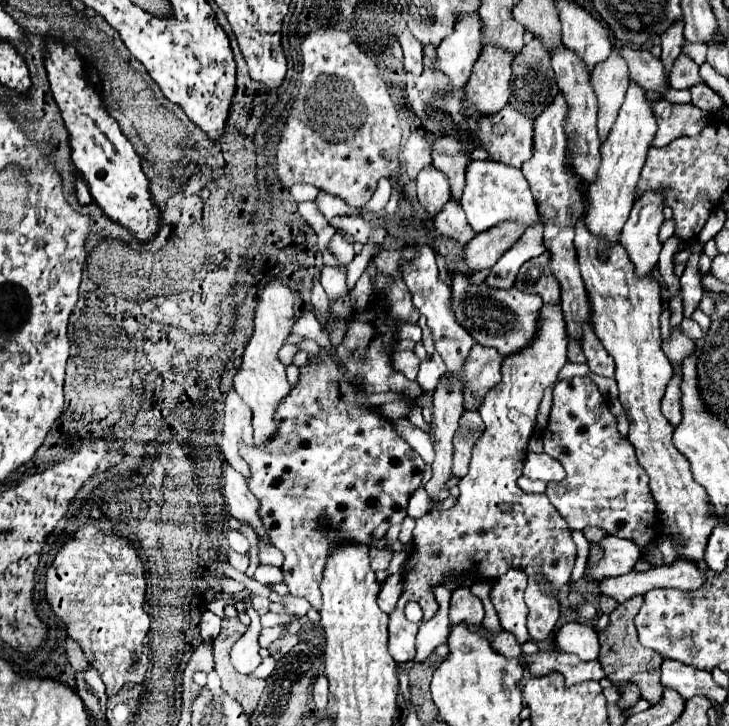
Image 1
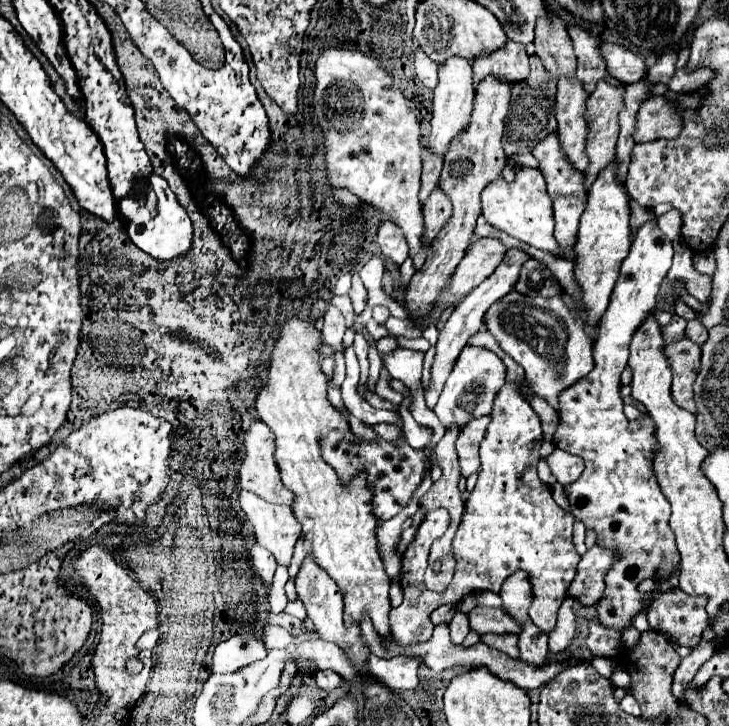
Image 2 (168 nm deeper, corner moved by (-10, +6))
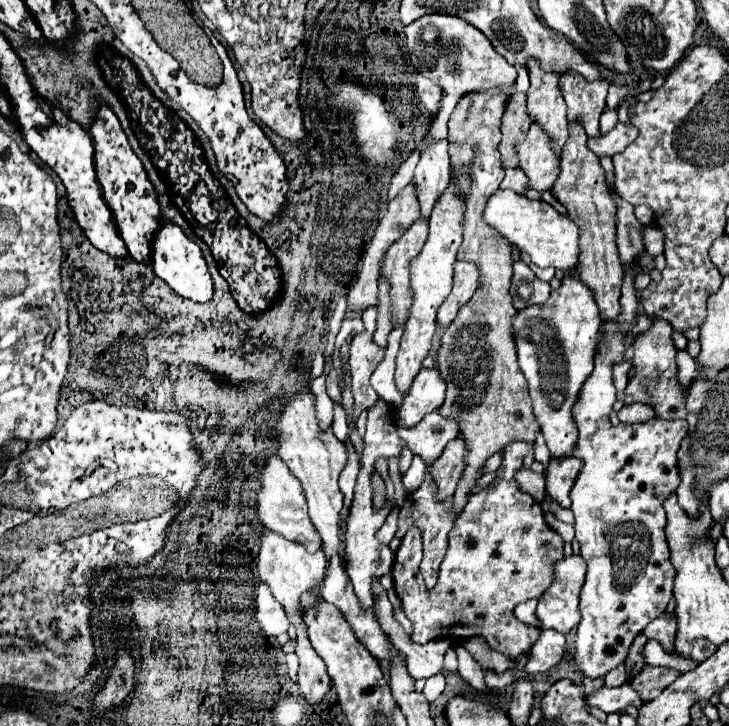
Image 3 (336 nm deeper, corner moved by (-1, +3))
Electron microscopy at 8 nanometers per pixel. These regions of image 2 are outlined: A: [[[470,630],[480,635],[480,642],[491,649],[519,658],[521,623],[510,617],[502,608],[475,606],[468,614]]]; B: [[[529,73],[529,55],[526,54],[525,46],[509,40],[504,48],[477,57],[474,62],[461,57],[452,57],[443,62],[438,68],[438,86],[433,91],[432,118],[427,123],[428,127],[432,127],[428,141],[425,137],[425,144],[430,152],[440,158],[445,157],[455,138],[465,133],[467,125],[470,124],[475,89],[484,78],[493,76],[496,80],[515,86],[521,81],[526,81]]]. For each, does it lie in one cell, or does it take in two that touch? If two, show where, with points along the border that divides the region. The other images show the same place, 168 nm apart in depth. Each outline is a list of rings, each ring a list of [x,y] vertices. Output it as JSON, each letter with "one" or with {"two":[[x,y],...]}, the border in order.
{"A":{"two":[[518,635],[486,632],[480,636]]},"B":{"two":[[472,62],[472,87],[474,89]]}}

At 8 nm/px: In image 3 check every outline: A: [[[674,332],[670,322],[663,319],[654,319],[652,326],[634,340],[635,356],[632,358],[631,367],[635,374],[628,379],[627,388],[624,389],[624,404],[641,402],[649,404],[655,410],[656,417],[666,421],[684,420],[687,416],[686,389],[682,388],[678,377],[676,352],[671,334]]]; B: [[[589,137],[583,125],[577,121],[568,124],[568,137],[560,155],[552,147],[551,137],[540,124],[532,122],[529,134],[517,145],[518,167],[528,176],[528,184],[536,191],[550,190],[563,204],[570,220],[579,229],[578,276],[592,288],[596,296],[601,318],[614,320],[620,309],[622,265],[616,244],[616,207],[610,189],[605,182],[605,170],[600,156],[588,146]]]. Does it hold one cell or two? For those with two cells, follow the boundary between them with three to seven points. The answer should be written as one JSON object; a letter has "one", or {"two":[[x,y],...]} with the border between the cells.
{"A":"one","B":{"two":[[560,155],[560,173],[550,190]]}}

